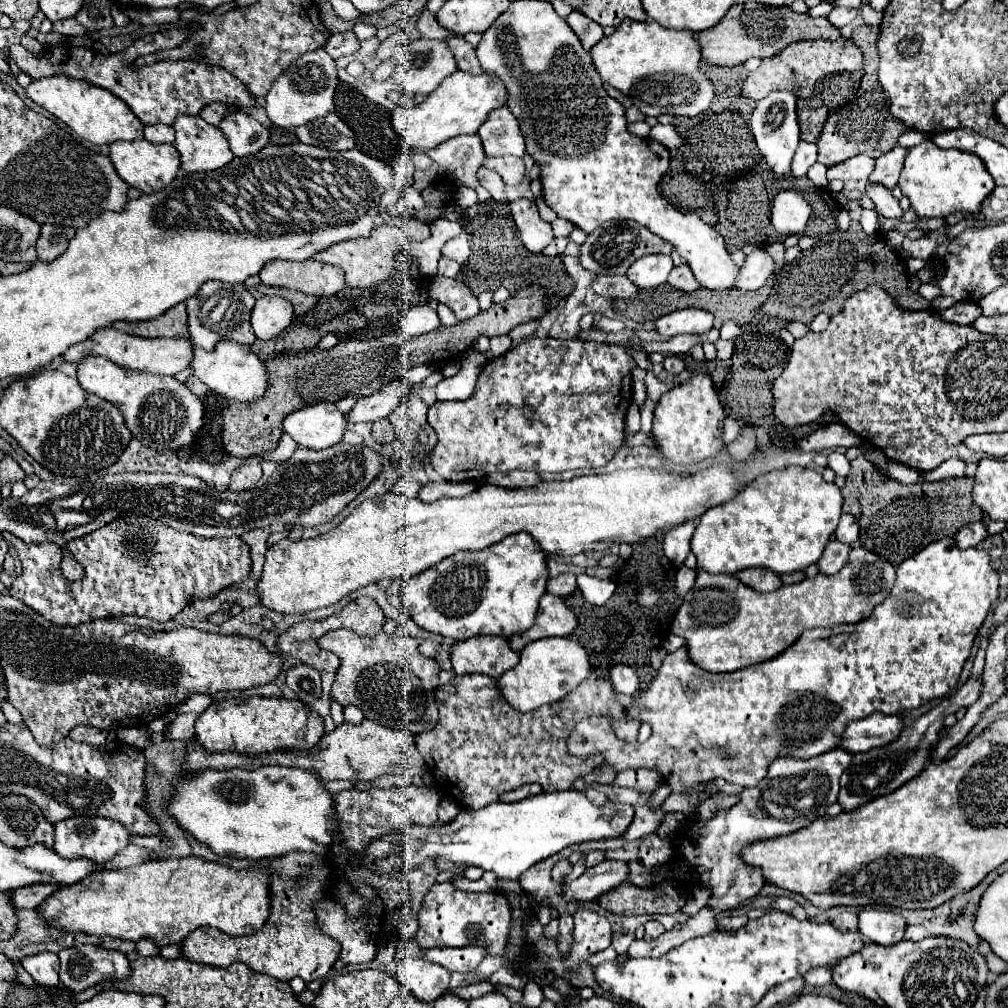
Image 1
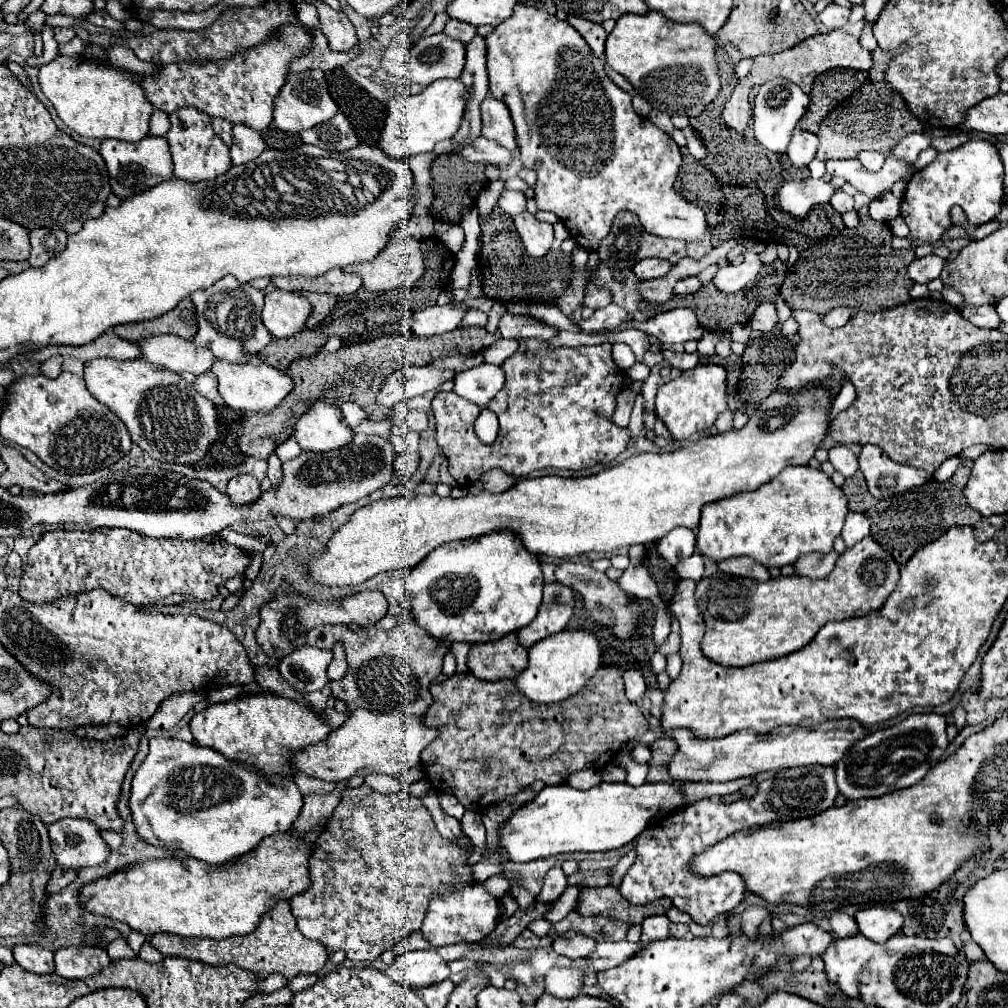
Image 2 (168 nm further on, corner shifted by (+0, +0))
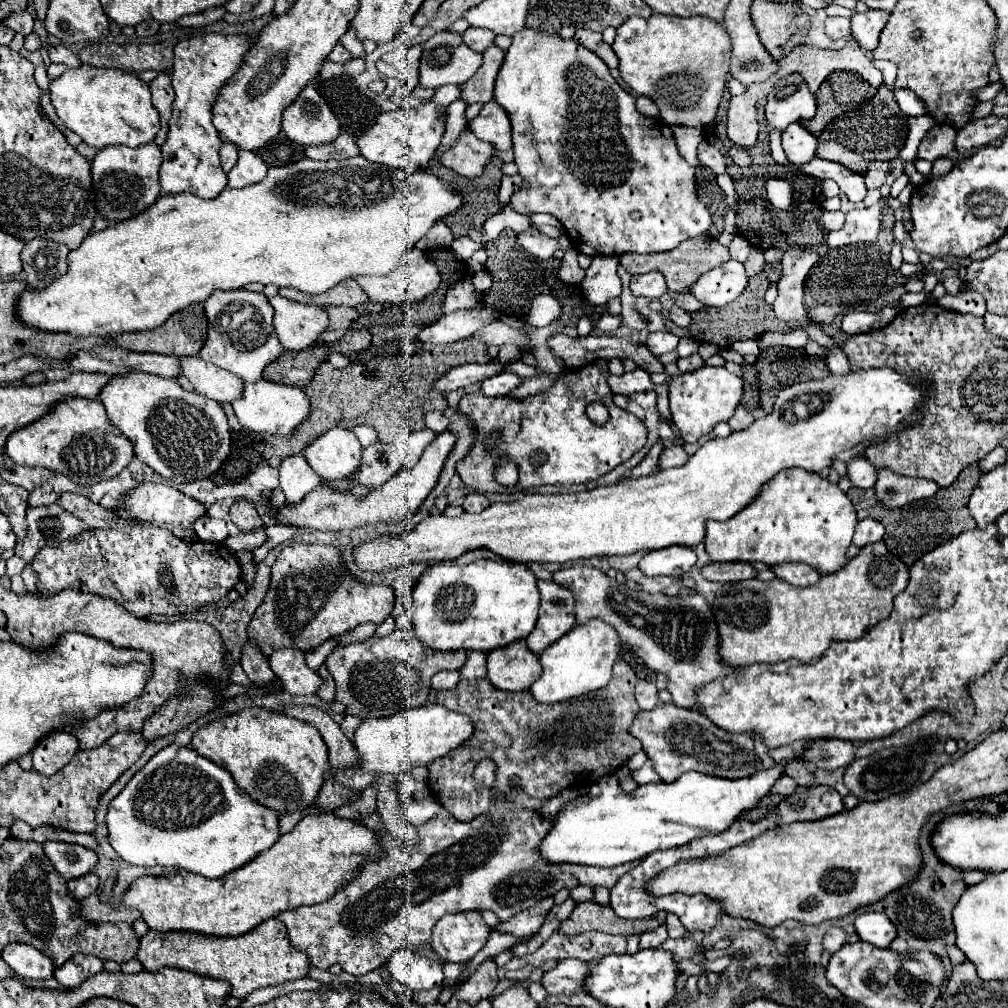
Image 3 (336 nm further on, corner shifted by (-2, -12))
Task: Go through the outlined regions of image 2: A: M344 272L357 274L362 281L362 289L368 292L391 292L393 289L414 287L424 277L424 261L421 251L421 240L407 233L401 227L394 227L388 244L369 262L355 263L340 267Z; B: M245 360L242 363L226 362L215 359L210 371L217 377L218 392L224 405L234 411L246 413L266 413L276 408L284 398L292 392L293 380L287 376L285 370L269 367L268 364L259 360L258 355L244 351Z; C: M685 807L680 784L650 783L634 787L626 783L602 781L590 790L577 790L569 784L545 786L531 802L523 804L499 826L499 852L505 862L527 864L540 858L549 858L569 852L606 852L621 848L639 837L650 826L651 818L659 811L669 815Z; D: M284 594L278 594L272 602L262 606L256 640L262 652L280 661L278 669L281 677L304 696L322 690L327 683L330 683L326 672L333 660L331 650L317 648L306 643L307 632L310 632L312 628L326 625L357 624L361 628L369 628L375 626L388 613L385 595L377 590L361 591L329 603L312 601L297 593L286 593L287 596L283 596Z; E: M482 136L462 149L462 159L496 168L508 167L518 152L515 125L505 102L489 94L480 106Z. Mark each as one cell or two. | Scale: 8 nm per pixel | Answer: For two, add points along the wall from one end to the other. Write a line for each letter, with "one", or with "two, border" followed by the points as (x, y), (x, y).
A: one
B: one
C: one
D: two, border (306, 643), (293, 649), (279, 660)
E: two, border (482, 136), (493, 139), (514, 154)

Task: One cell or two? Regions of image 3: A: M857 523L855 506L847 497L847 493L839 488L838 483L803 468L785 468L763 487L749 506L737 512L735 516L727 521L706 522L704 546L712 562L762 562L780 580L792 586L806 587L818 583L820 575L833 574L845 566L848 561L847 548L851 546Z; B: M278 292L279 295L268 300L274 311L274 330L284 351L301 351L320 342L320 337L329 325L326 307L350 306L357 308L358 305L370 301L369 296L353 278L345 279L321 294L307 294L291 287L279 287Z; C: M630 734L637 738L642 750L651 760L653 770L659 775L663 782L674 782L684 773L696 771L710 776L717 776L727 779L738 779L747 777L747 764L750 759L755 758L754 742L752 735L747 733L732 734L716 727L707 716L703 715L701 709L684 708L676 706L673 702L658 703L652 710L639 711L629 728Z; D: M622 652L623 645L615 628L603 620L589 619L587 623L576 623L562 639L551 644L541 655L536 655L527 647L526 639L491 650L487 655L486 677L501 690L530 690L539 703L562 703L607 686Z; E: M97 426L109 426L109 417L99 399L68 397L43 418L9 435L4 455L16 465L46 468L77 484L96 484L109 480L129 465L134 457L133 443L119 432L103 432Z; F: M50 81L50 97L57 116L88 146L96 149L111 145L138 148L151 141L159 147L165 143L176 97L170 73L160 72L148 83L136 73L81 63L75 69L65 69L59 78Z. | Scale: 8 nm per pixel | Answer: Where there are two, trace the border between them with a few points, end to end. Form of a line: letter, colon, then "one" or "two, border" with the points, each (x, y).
A: two, border (768, 566), (786, 561), (803, 561), (820, 574)
B: two, border (277, 295), (302, 303), (314, 303), (324, 309)
C: one
D: two, border (539, 655), (538, 660), (542, 668), (541, 673), (531, 684), (530, 689)
E: one
F: two, border (150, 83), (151, 101), (159, 114), (159, 129), (151, 140)

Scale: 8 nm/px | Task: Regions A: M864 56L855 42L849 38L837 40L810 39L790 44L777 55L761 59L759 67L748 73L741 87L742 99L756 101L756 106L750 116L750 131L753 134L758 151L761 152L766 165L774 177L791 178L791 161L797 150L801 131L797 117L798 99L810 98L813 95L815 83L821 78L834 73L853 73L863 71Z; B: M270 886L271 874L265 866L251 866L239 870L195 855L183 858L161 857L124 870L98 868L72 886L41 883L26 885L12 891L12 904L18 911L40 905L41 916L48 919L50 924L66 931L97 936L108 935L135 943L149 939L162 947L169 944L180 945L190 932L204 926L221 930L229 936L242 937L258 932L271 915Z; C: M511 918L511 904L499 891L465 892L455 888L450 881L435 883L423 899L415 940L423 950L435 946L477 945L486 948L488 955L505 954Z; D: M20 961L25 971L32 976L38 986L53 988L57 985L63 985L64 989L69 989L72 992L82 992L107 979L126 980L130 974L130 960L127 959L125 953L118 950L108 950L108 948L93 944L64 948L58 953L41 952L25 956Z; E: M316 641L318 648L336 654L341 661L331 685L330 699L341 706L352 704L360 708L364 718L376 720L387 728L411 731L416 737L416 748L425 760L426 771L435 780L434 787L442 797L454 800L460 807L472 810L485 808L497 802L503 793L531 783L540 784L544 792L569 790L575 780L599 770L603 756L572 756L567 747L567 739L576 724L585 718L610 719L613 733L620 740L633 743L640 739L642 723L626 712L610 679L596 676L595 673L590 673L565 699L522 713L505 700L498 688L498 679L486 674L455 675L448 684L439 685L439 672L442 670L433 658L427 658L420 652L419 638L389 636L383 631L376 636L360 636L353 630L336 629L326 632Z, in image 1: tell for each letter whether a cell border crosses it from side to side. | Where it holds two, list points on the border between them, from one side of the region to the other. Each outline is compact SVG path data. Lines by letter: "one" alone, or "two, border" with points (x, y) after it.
A: two, border (798, 98), (791, 91), (781, 88), (770, 91), (756, 101)
B: two, border (61, 886), (50, 895), (40, 905)
C: one
D: two, border (58, 953), (58, 978), (60, 984)
E: two, border (440, 685), (434, 691), (437, 721), (432, 728), (415, 736)

